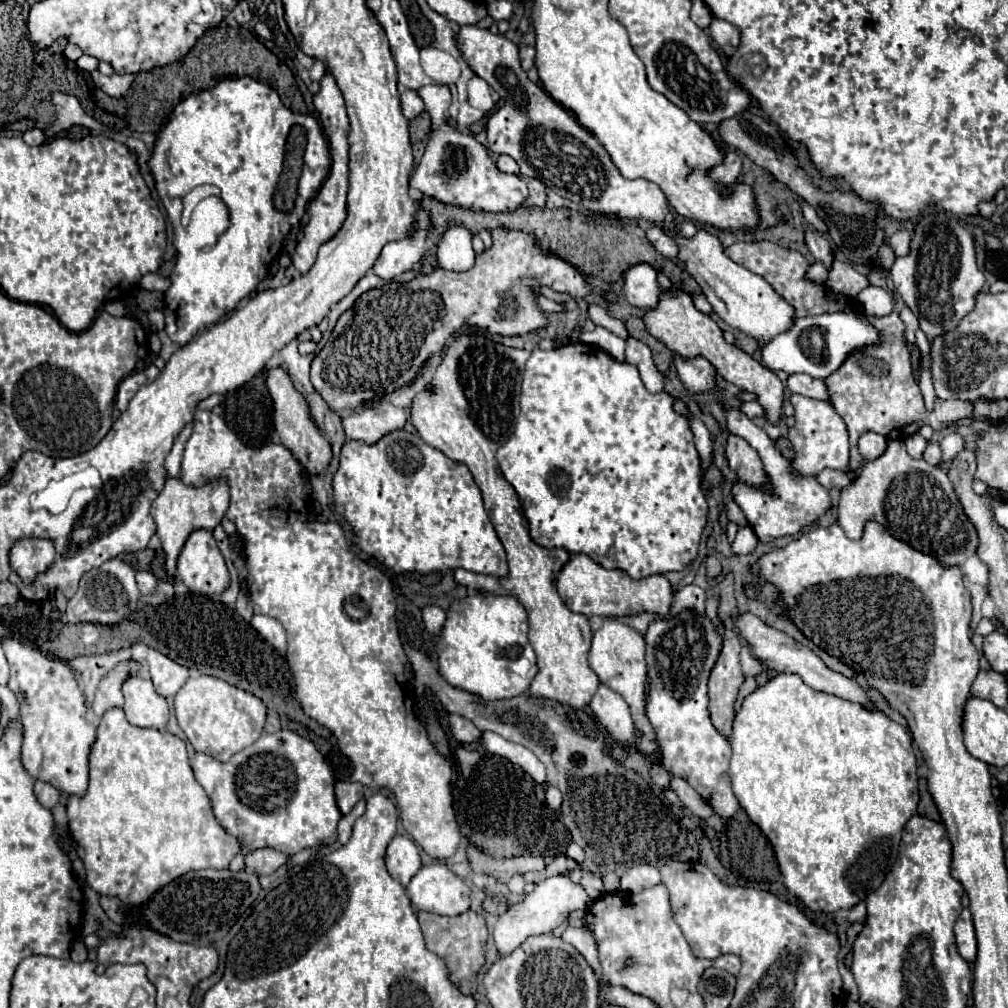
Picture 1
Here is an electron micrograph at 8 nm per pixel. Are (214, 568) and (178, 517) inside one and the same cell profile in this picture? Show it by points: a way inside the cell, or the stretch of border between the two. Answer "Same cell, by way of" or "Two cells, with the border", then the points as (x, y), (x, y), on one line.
Two cells, with the border (174, 576), (178, 556), (180, 555), (182, 546), (184, 546), (184, 542), (186, 542), (188, 536), (194, 530), (197, 529), (206, 529), (213, 531)

